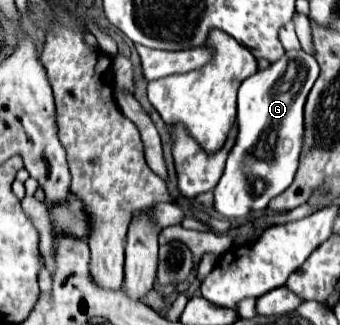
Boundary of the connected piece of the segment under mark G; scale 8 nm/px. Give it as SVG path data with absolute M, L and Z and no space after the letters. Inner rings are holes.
M286 51L268 69L248 77L238 91L236 143L226 169L214 189L214 209L228 219L246 219L264 211L276 195L292 185L304 139L304 101L318 77L318 63L310 53Z

